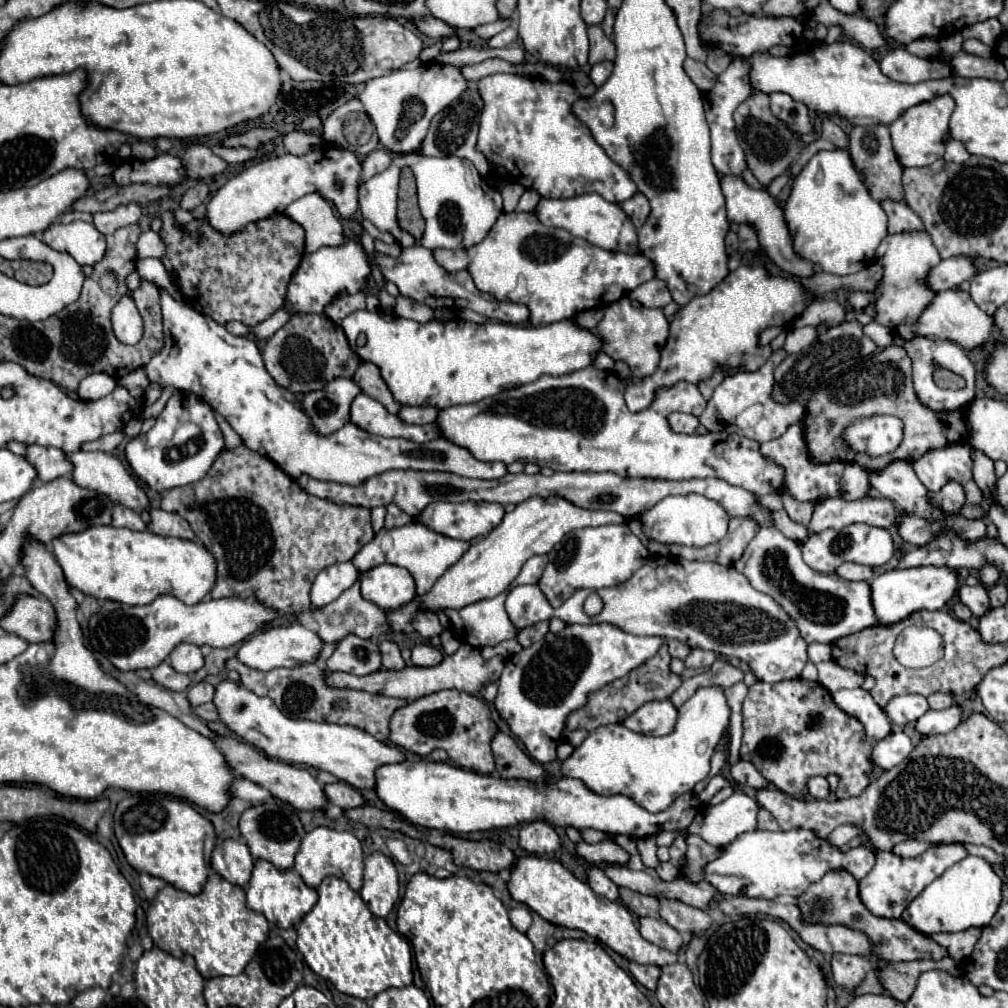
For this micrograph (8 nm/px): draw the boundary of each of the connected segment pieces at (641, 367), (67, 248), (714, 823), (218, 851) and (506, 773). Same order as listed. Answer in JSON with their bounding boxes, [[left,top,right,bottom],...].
[[596,297,668,377],[44,221,106,267],[688,791,756,847],[212,839,254,887],[492,731,546,783]]

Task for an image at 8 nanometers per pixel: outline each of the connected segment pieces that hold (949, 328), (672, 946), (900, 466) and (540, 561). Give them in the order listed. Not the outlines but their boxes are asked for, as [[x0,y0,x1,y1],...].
[[898,289,992,349],[638,917,684,953],[868,459,944,521],[512,555,548,587]]

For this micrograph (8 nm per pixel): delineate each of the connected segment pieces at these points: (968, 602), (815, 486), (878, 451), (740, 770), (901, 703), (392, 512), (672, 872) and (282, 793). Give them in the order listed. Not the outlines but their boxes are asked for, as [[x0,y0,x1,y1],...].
[[958,585,990,615],[760,419,844,503],[844,415,902,455],[730,761,768,791],[886,695,930,725],[384,503,414,529],[656,862,680,882],[214,735,326,811]]

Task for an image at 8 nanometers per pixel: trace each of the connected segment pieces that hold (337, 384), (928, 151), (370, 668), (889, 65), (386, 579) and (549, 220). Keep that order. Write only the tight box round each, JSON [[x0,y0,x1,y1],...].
[[302,379,360,435],[892,95,954,167],[326,635,382,675],[880,47,950,83],[362,565,416,609],[536,193,638,253]]

